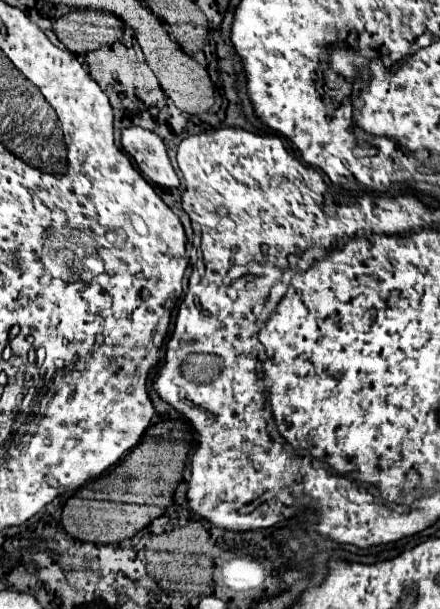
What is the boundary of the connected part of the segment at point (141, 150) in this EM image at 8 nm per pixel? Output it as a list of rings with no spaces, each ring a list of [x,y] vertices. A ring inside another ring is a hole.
[[[127,127],[121,131],[121,145],[123,151],[135,159],[141,173],[155,185],[169,189],[179,185],[179,179],[167,157],[167,149],[155,133],[143,127]]]

